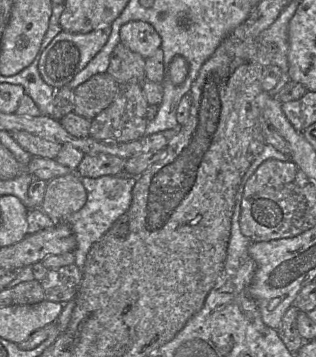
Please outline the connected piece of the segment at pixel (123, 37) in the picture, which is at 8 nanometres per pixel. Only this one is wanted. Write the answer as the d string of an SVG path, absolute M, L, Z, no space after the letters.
M130 21L120 28L120 43L143 58L152 56L161 46L161 37L147 22Z

